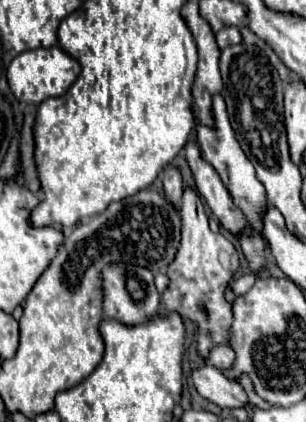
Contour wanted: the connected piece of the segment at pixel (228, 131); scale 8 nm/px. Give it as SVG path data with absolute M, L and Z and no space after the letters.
M215 95L215 129L199 129L199 125L197 125L197 137L199 137L201 151L203 151L203 159L215 167L215 171L221 175L223 183L227 185L229 193L235 197L235 203L243 209L245 217L251 221L251 225L255 229L259 229L259 209L263 209L263 201L267 199L265 189L263 189L261 181L255 177L255 169L253 169L251 161L247 161L245 153L239 149L239 143L235 141L235 133L229 125L227 109L223 105L221 95Z

